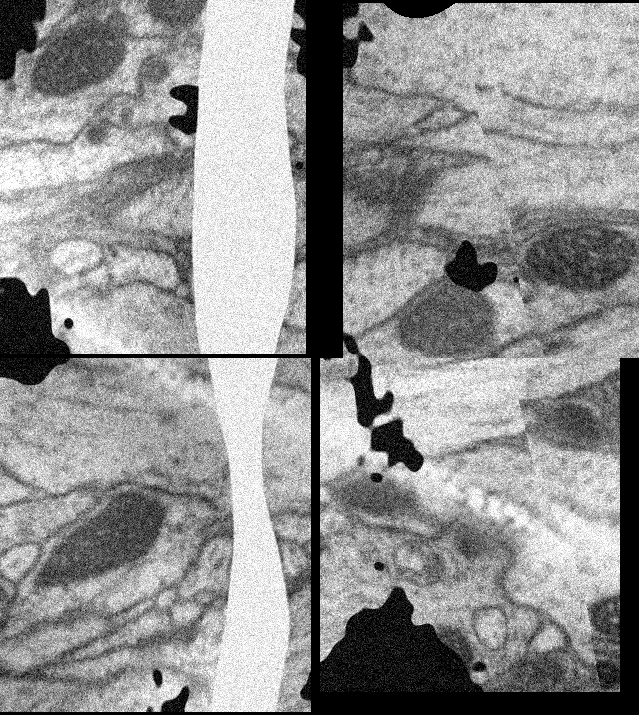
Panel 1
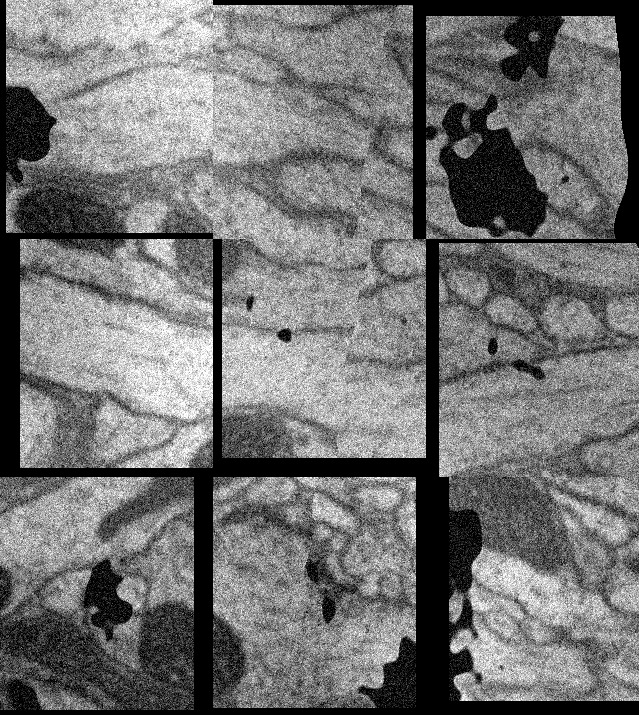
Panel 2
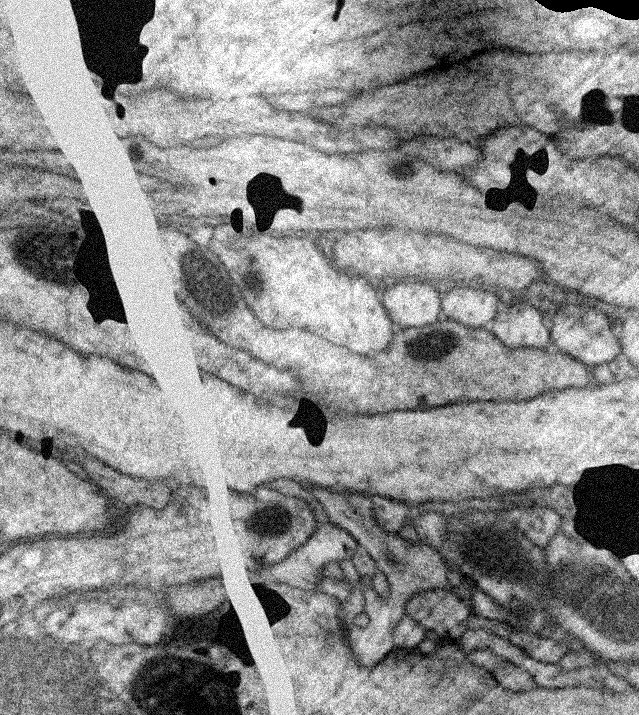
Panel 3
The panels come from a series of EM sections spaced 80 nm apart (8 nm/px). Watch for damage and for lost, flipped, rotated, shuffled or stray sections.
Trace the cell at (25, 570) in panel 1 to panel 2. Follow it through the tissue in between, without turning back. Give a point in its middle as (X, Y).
(601, 522)

